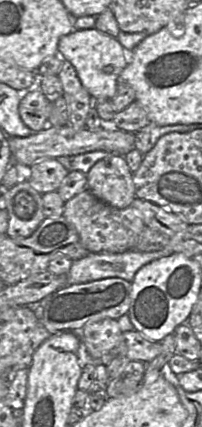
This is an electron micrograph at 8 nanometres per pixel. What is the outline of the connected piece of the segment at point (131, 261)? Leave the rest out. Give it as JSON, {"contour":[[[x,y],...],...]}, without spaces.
{"contour":[[[169,249],[153,252],[128,250],[122,253],[89,253],[73,260],[66,274],[67,285],[118,277],[131,282],[136,272],[155,259],[173,253]]]}

